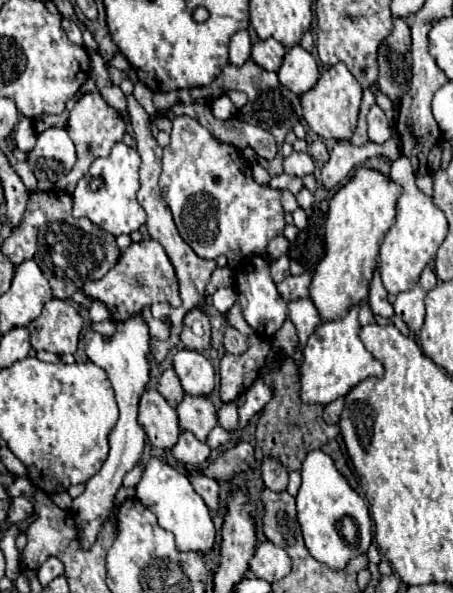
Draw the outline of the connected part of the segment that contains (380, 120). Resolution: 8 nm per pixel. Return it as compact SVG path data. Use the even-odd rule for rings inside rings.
M372 106L367 115L367 132L372 142L384 144L390 138L398 138L396 130L392 128L392 124L388 122L388 118L384 116L384 112L378 106Z

